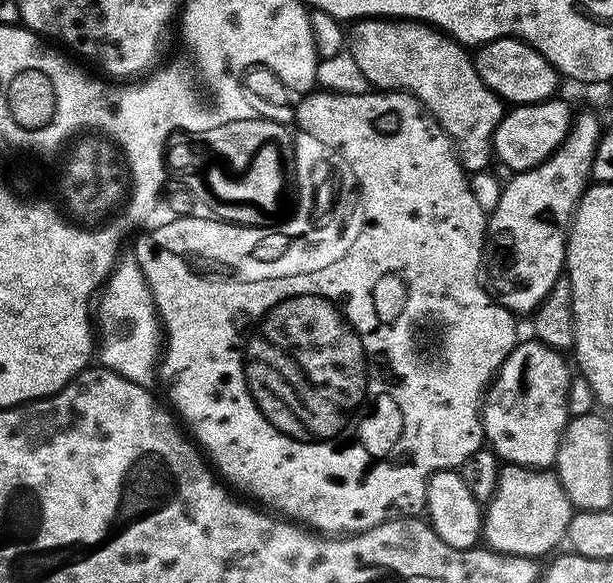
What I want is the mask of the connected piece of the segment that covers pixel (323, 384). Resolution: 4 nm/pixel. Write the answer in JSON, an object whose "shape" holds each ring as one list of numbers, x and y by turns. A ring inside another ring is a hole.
{"shape":[[367,91,362,94,317,92,310,97,313,124,318,127,334,125,333,132,350,143,366,141,359,149,353,150,352,164,356,167,360,187,366,188,364,212,368,215,368,227,365,231,334,229,334,235,344,237,332,239,338,243,324,243,324,261,332,266,332,271,314,273,314,277,297,277,294,281,258,281,258,285,213,284,192,276,181,260,161,247,146,249,146,245,132,245,132,249,137,261,146,261,146,265,150,265,148,281,154,281,150,294,158,293,156,301,162,301,162,312,158,317,164,326,166,369,174,376,170,381,173,412,190,424,189,432,193,440,213,462,217,472,231,486,234,484,248,496,255,497,250,498,255,502,263,501,258,503,279,509,274,511,291,522,301,523,322,535,353,535,367,533,385,521,421,514,426,507,426,483,430,475,440,469,457,470,473,453,483,448,480,402,499,365,516,346,516,338,513,337,516,317,495,298,494,302,489,291,482,286,482,244,488,241,487,214,476,203,476,195,472,195,470,177,462,168,450,137,426,112,415,94,405,91],[374,309,382,316,379,329,374,329],[353,332,362,333,366,340,367,357,358,353,354,346]]}

